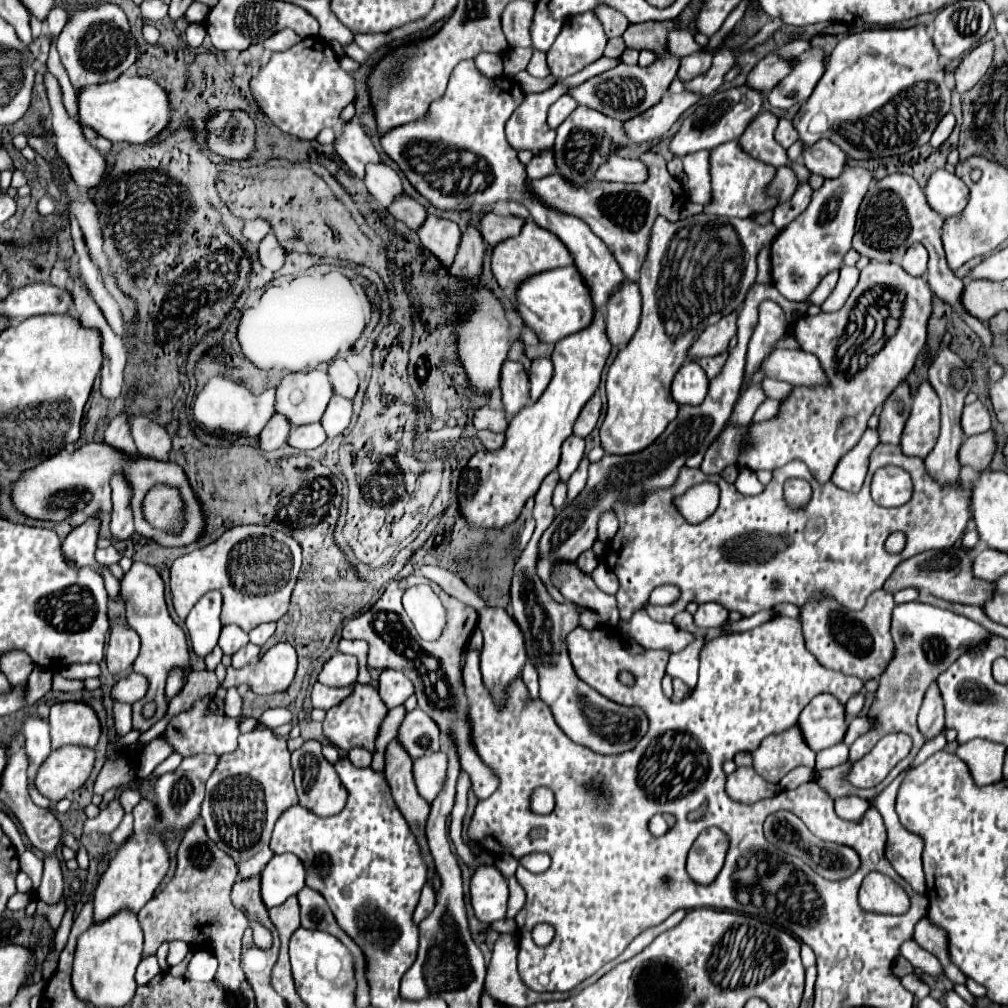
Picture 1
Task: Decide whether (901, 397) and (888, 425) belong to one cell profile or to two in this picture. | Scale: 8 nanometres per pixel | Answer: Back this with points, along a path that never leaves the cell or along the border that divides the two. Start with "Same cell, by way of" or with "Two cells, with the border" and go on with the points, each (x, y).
Same cell, by way of (889, 410)

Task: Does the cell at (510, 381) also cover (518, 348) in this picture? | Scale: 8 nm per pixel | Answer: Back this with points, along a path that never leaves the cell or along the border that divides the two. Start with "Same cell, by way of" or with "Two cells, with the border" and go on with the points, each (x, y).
Two cells, with the border (508, 360), (523, 362), (523, 366), (525, 367), (525, 371), (528, 375)

